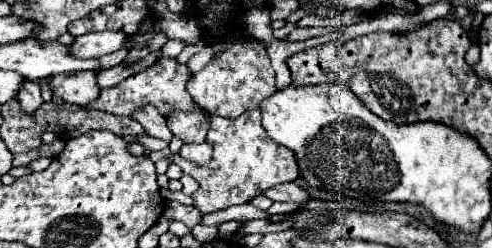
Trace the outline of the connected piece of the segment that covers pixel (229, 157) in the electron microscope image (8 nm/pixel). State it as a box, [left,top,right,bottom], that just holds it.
[150,110,300,214]

